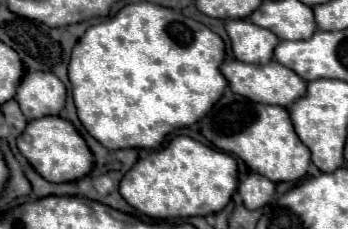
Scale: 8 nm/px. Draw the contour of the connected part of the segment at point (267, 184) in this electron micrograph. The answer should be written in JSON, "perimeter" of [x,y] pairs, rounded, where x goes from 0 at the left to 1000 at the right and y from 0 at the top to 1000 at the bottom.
{"perimeter":[[[718,751],[701,786],[690,786],[684,838],[701,873],[701,900],[713,917],[736,917],[736,908],[753,908],[759,891],[770,891],[787,865],[793,803],[776,795],[770,777],[759,777],[759,769],[736,760],[736,751]]]}

